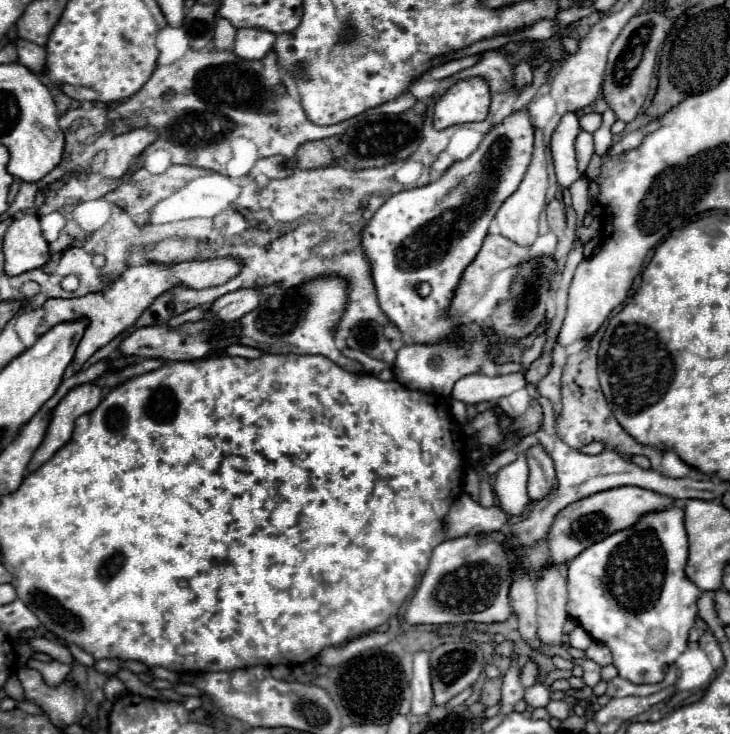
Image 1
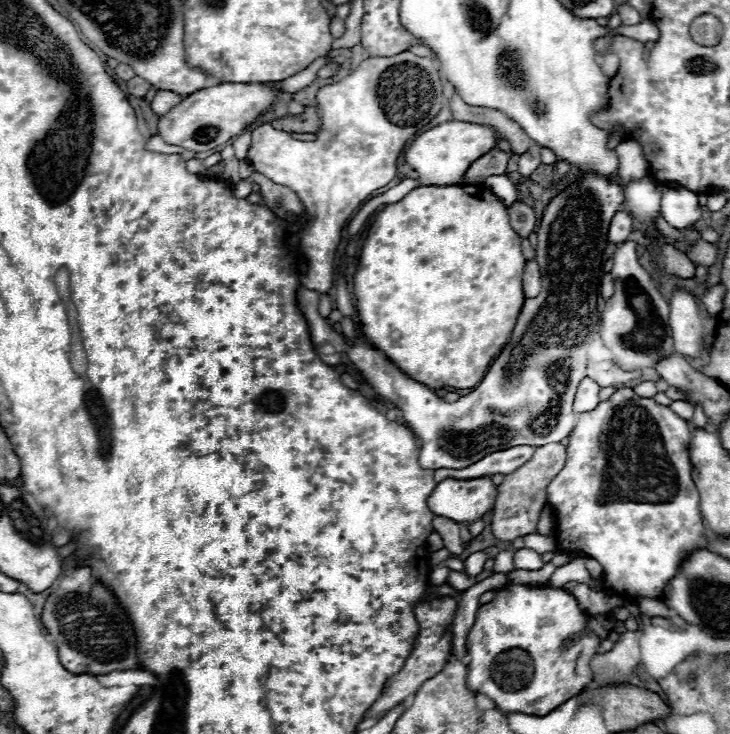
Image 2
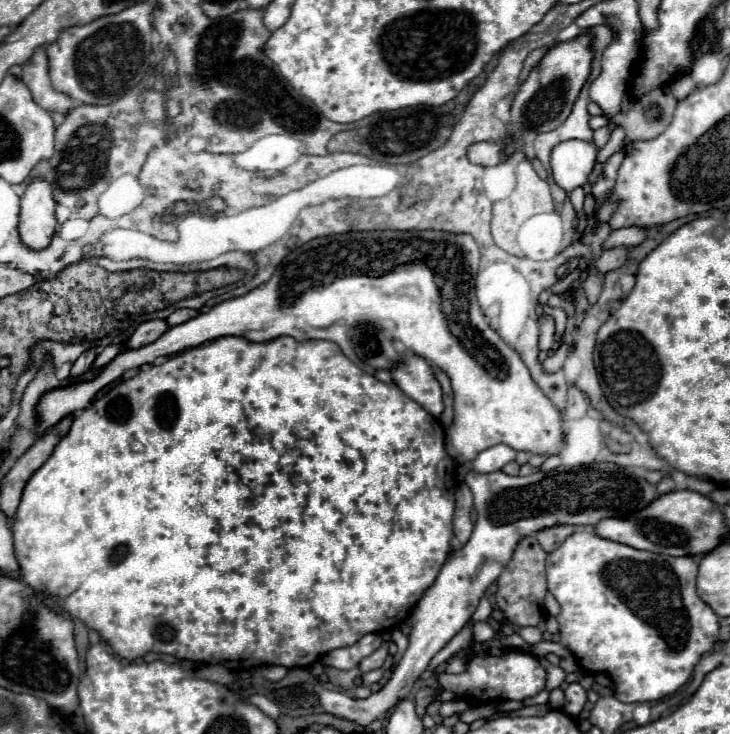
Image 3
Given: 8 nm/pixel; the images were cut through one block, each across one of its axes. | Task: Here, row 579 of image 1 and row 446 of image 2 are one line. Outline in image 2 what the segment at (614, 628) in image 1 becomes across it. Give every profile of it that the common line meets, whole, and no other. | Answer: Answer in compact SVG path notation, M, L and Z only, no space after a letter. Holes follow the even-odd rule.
M630 386L618 388L608 400L600 402L592 412L584 412L580 416L576 428L570 434L566 464L556 474L556 478L548 484L548 502L554 506L556 518L558 518L558 532L560 532L558 546L568 550L568 552L582 552L590 558L596 558L604 566L604 584L606 584L606 588L614 590L620 596L626 596L626 598L638 598L638 596L658 598L662 594L664 586L668 584L668 580L676 576L678 566L684 560L684 556L694 548L706 548L708 546L706 528L704 528L704 522L702 522L702 516L700 516L700 496L698 496L698 490L692 482L692 464L690 464L690 456L688 456L688 444L690 444L688 422L682 420L680 416L676 416L668 406L656 404L654 398L636 396L634 388L630 388Z

